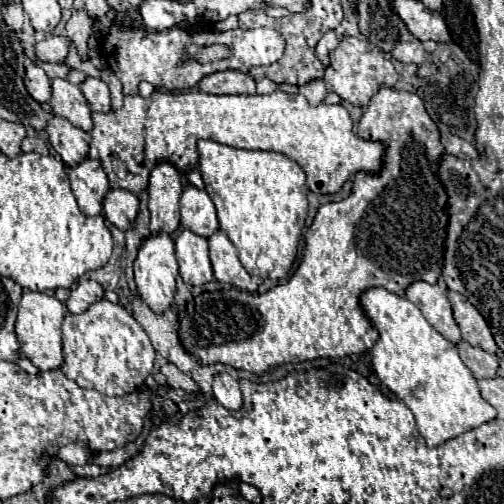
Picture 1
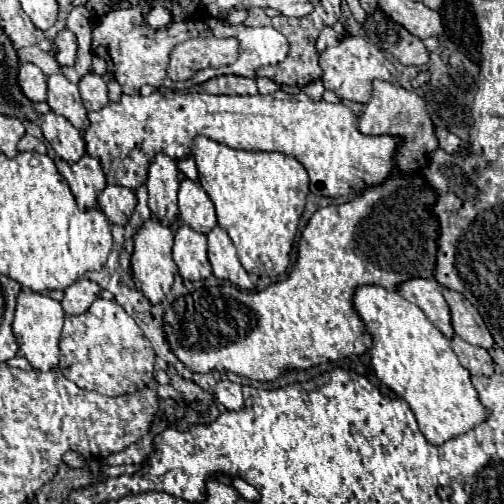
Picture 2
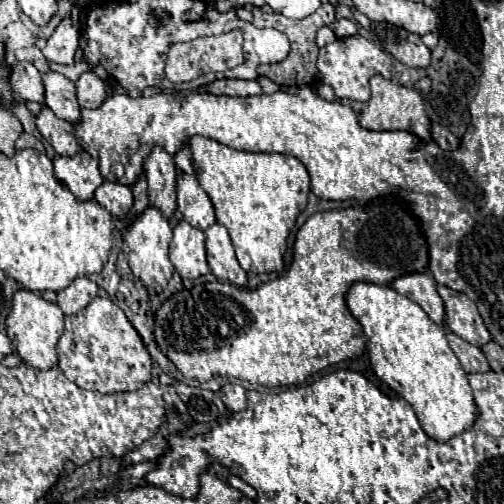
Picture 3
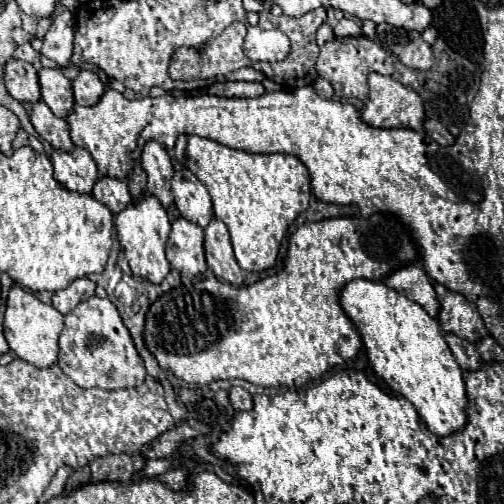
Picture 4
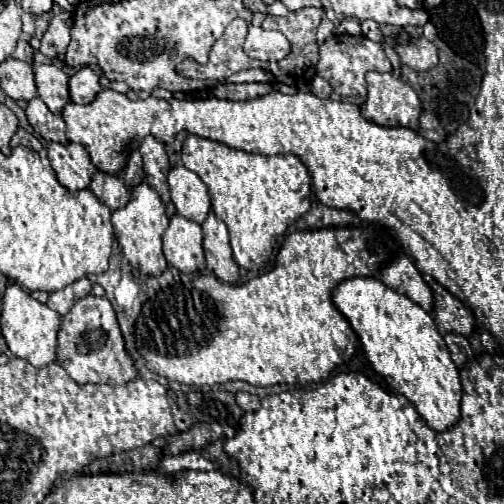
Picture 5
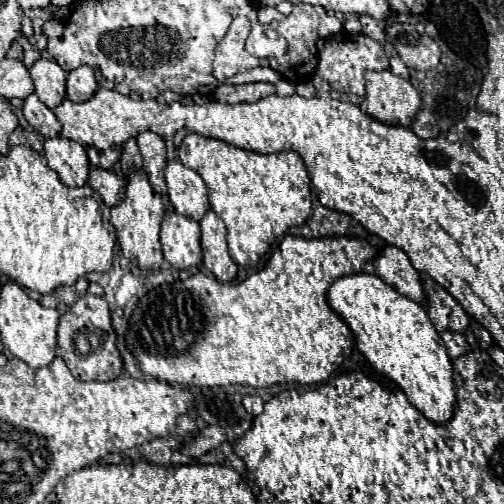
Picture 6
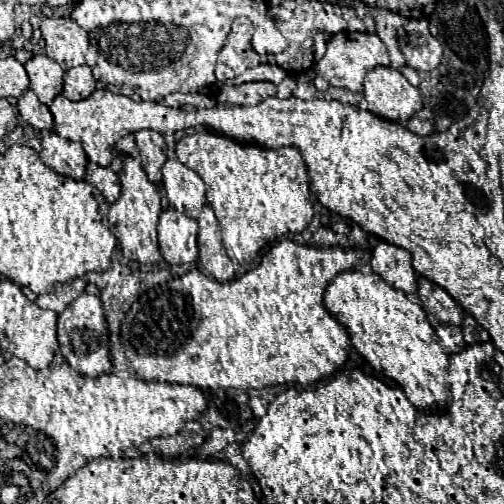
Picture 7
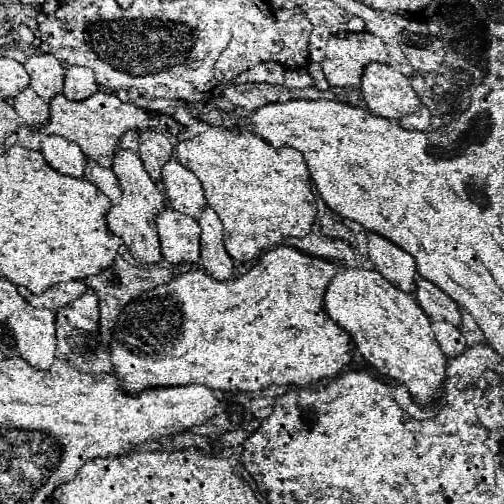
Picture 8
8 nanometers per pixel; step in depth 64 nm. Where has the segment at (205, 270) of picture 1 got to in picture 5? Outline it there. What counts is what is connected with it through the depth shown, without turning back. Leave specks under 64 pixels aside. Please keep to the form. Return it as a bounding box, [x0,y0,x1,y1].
[162,214,206,272]

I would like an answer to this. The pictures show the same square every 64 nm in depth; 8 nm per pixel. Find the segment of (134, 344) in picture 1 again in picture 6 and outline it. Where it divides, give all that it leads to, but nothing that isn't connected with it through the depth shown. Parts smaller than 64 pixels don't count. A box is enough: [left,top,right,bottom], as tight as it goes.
[56,294,122,380]

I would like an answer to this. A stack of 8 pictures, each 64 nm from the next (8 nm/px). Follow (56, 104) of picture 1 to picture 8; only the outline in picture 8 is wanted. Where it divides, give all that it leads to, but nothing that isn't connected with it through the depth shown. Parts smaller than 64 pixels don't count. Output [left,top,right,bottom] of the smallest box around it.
[24,52,62,102]

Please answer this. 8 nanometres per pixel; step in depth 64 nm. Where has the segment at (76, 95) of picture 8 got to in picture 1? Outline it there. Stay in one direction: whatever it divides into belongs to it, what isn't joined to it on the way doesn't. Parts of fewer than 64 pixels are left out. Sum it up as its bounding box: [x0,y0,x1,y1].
[80,78,110,112]

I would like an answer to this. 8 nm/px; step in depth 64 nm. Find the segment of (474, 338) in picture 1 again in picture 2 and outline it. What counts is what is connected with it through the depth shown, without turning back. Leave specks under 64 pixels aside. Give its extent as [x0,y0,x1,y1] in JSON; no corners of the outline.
[442,288,494,348]

